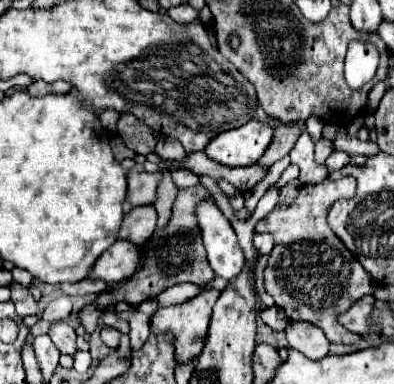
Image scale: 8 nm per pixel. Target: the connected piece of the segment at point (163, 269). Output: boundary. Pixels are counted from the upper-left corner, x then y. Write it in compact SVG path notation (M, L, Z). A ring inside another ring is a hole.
M202 185L190 187L190 189L178 189L176 201L172 205L172 217L170 223L162 233L154 233L142 247L142 267L124 281L124 285L114 287L114 295L126 293L126 303L138 307L144 299L154 299L160 291L180 285L180 283L206 283L214 279L214 271L208 265L206 251L202 245L202 235L198 233L198 223L194 217L194 207L198 207L198 201L204 201L206 197L212 199L210 191Z

